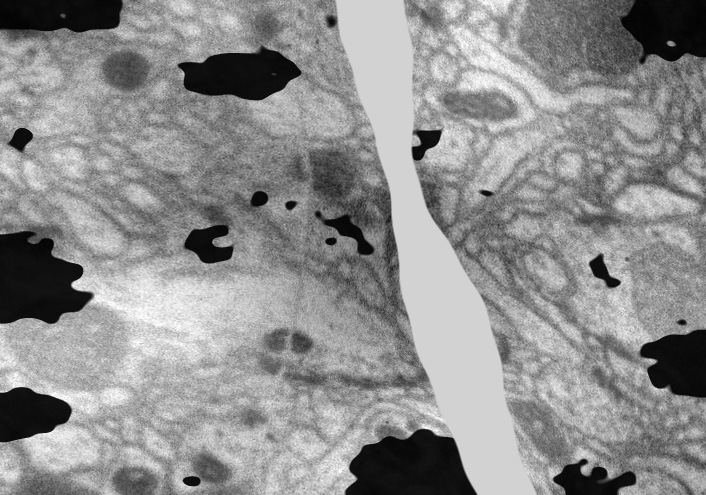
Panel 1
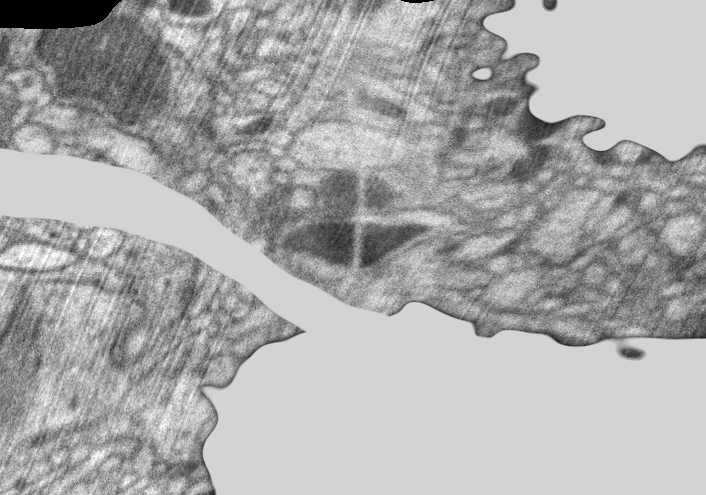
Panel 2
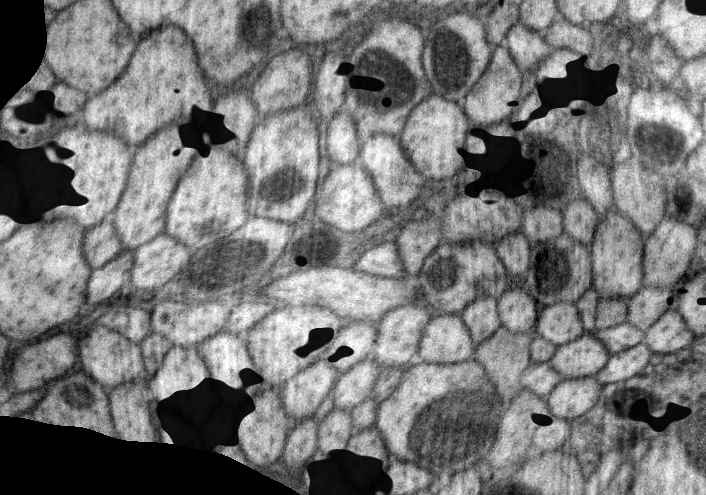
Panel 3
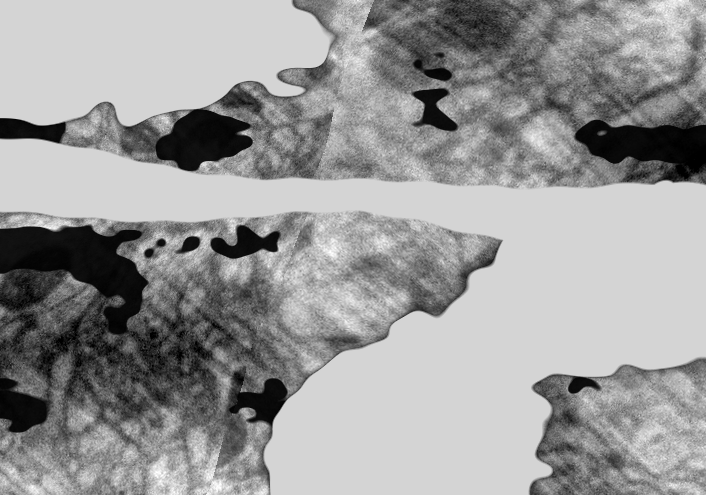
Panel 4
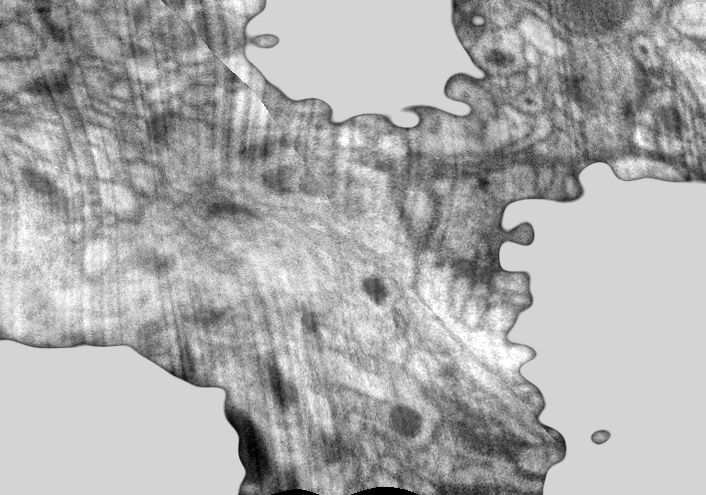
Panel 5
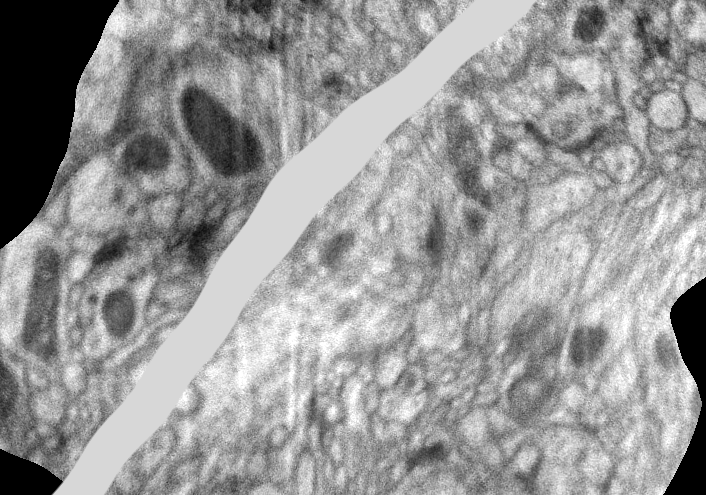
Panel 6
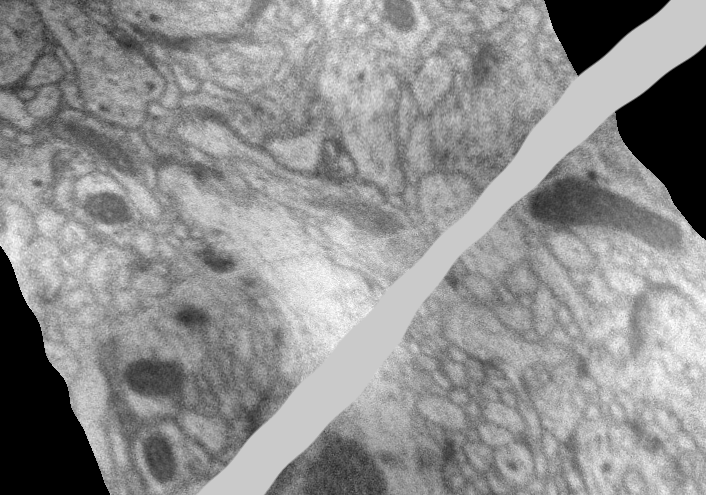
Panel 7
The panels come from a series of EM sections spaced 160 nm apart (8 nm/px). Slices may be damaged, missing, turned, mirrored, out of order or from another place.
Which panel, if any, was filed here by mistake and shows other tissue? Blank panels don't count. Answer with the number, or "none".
3

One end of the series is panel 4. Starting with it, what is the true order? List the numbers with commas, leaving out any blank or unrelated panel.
4, 6, 5, 7, 1, 2

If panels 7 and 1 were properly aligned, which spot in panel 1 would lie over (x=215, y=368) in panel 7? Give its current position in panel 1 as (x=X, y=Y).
(x=190, y=410)

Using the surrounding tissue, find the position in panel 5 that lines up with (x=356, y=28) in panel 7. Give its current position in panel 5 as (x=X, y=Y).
(x=500, y=106)

